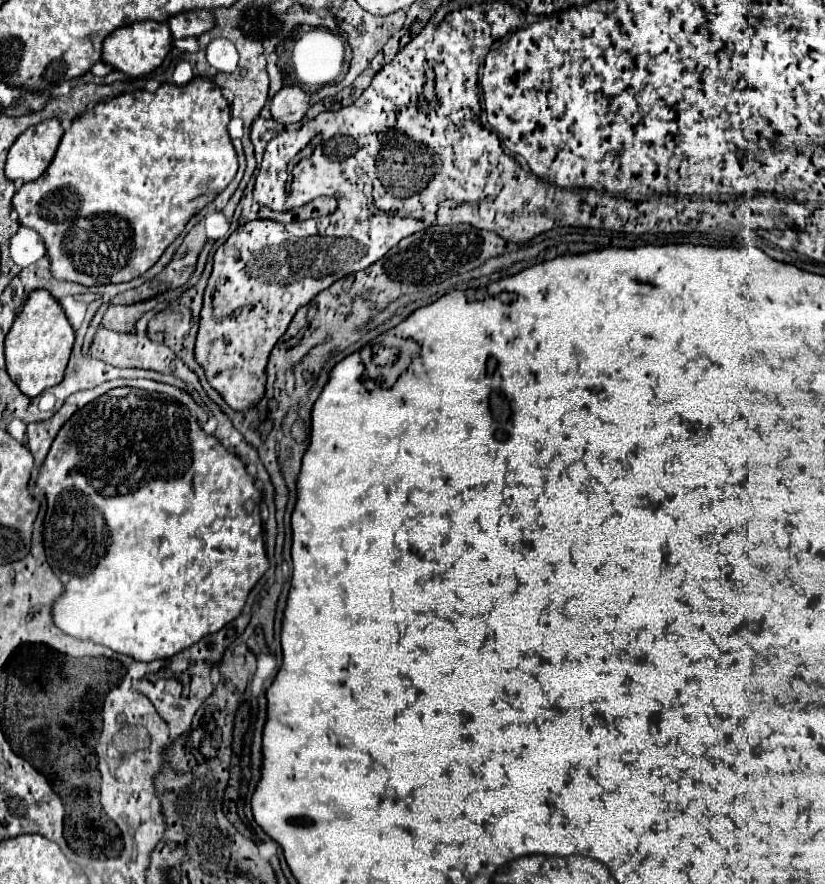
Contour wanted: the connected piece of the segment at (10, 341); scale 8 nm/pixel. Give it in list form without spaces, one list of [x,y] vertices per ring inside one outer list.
[[[34,290],[26,304],[22,306],[22,312],[16,316],[14,326],[6,334],[4,340],[4,354],[6,354],[6,370],[10,378],[18,384],[18,388],[34,398],[42,394],[46,388],[56,386],[62,382],[64,368],[68,364],[70,352],[74,344],[74,330],[62,310],[60,304],[48,294],[46,290]]]

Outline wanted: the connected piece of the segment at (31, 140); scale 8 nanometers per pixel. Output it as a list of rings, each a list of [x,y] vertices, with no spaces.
[[[56,118],[44,120],[22,132],[8,152],[6,176],[22,182],[40,178],[54,160],[62,134],[64,130]]]

